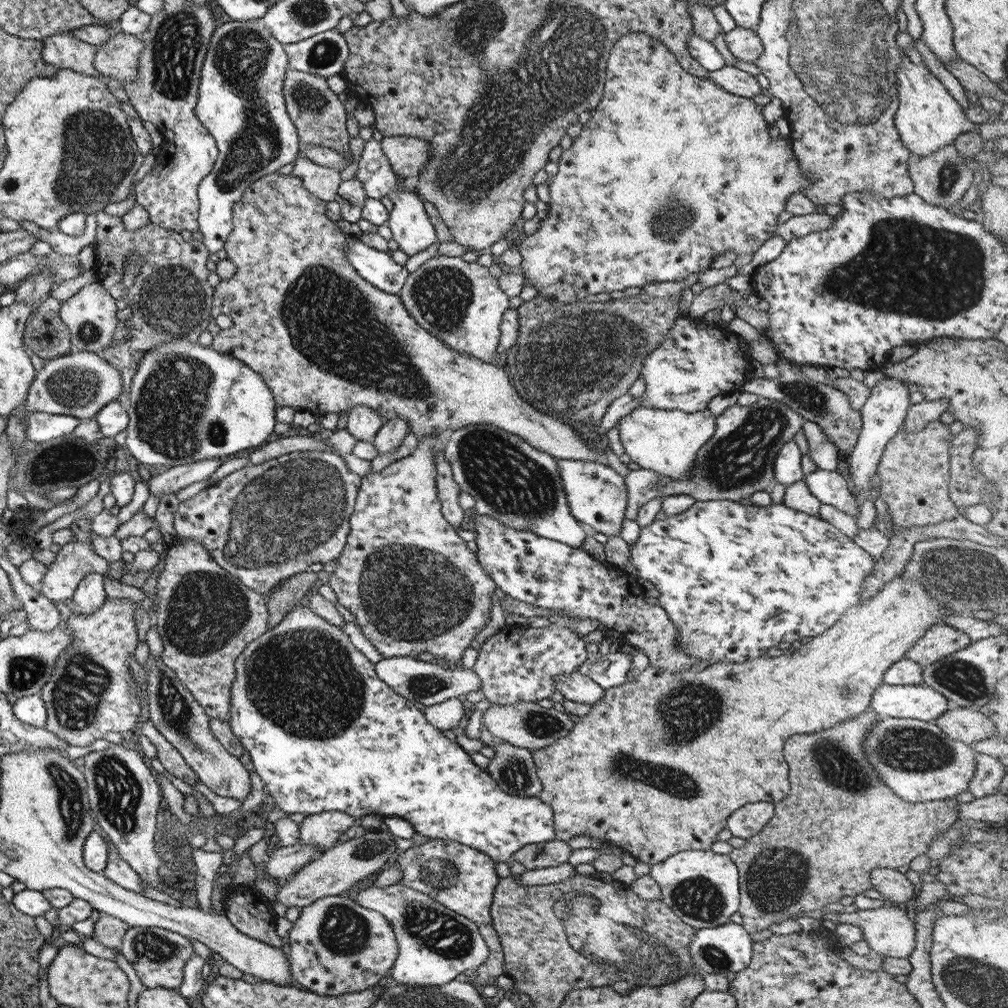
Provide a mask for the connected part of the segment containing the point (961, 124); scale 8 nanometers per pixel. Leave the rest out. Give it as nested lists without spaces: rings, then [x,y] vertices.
[[[901,48],[902,65],[896,71],[900,107],[894,121],[901,142],[912,155],[928,155],[968,132],[972,121],[965,117],[962,106],[950,96],[946,86],[930,71],[917,49]]]

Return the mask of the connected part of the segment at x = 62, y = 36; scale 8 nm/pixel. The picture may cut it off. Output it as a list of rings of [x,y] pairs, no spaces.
[[[69,31],[46,36],[42,48],[42,59],[57,69],[70,68],[84,76],[100,76],[93,60],[98,51],[94,44],[74,38]]]

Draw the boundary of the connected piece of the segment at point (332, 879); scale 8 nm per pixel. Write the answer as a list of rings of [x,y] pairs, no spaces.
[[[367,830],[361,837],[343,842],[317,856],[309,864],[280,884],[275,902],[286,908],[305,907],[326,896],[346,894],[353,884],[376,871],[387,867],[401,850],[396,846],[395,836],[388,830]]]

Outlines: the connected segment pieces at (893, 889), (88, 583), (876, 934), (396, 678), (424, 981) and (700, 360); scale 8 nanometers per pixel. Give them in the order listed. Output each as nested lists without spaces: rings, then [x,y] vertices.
[[[878,868],[871,873],[870,881],[870,888],[882,894],[884,901],[909,904],[916,897],[915,885],[896,869]]]
[[[87,574],[80,582],[72,600],[76,606],[73,612],[78,615],[90,615],[97,612],[107,602],[104,576]]]
[[[882,906],[874,910],[860,910],[850,913],[825,913],[822,920],[837,924],[852,924],[862,927],[862,939],[866,940],[871,952],[887,957],[909,958],[916,948],[916,923],[909,909],[897,906]]]
[[[398,656],[397,658],[383,659],[375,666],[375,671],[378,677],[382,681],[386,681],[386,684],[390,685],[398,695],[408,699],[410,702],[421,702],[425,706],[432,706],[434,704],[440,704],[449,698],[461,698],[463,699],[466,694],[470,692],[476,692],[482,688],[482,680],[478,677],[478,673],[474,669],[466,669],[460,663],[447,664],[449,667],[442,667],[440,664],[432,664],[432,662],[422,662],[417,658],[411,658],[410,656]]]
[[[402,883],[396,886],[375,888],[372,886],[365,890],[360,890],[356,894],[355,901],[364,908],[374,909],[386,917],[388,923],[394,931],[396,943],[398,943],[398,956],[394,960],[394,966],[389,978],[398,984],[408,984],[408,986],[442,986],[451,980],[464,974],[466,970],[475,970],[484,964],[489,957],[489,948],[482,938],[480,928],[474,921],[446,908],[438,903],[426,893],[418,889],[410,888]]]
[[[684,315],[680,316],[670,327],[670,331],[664,335],[662,342],[658,343],[658,347],[644,359],[640,377],[646,385],[647,404],[663,411],[693,413],[706,409],[712,398],[740,388],[744,381],[750,378],[748,355],[740,350],[740,342],[736,334],[724,338],[705,322]]]

